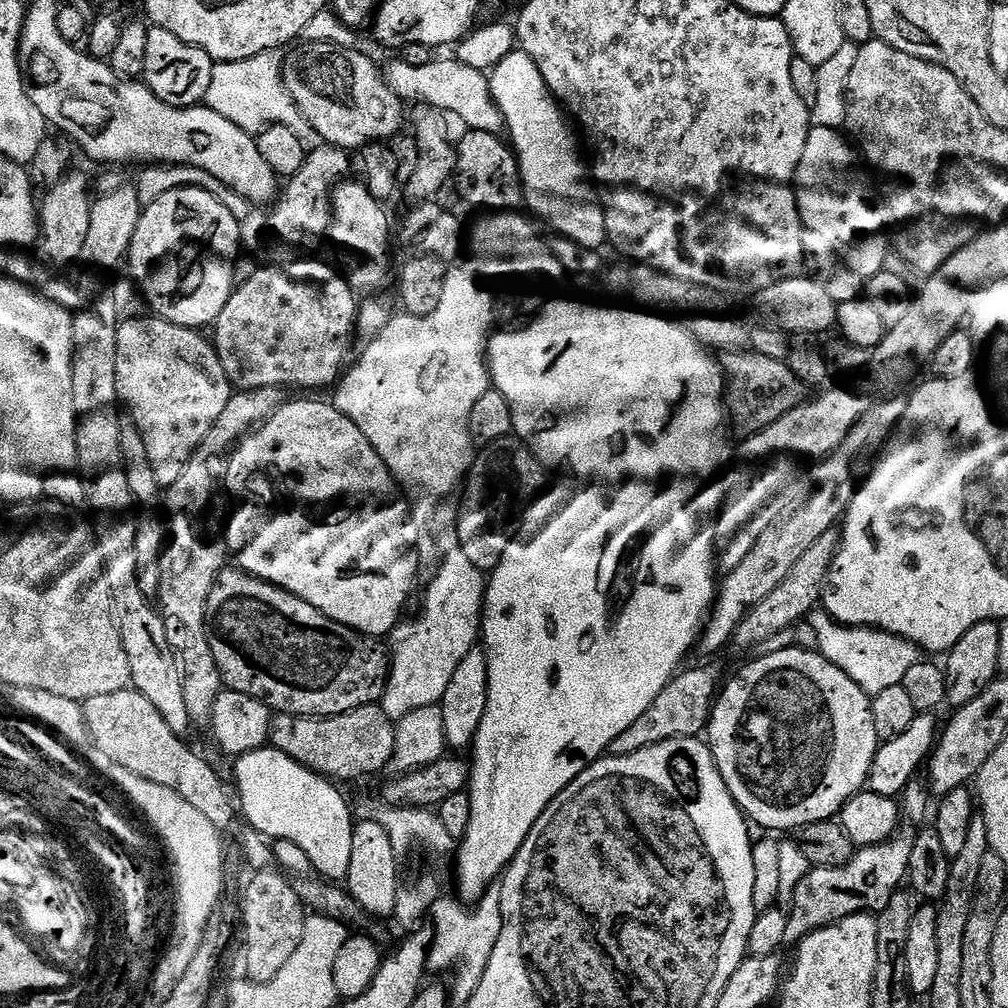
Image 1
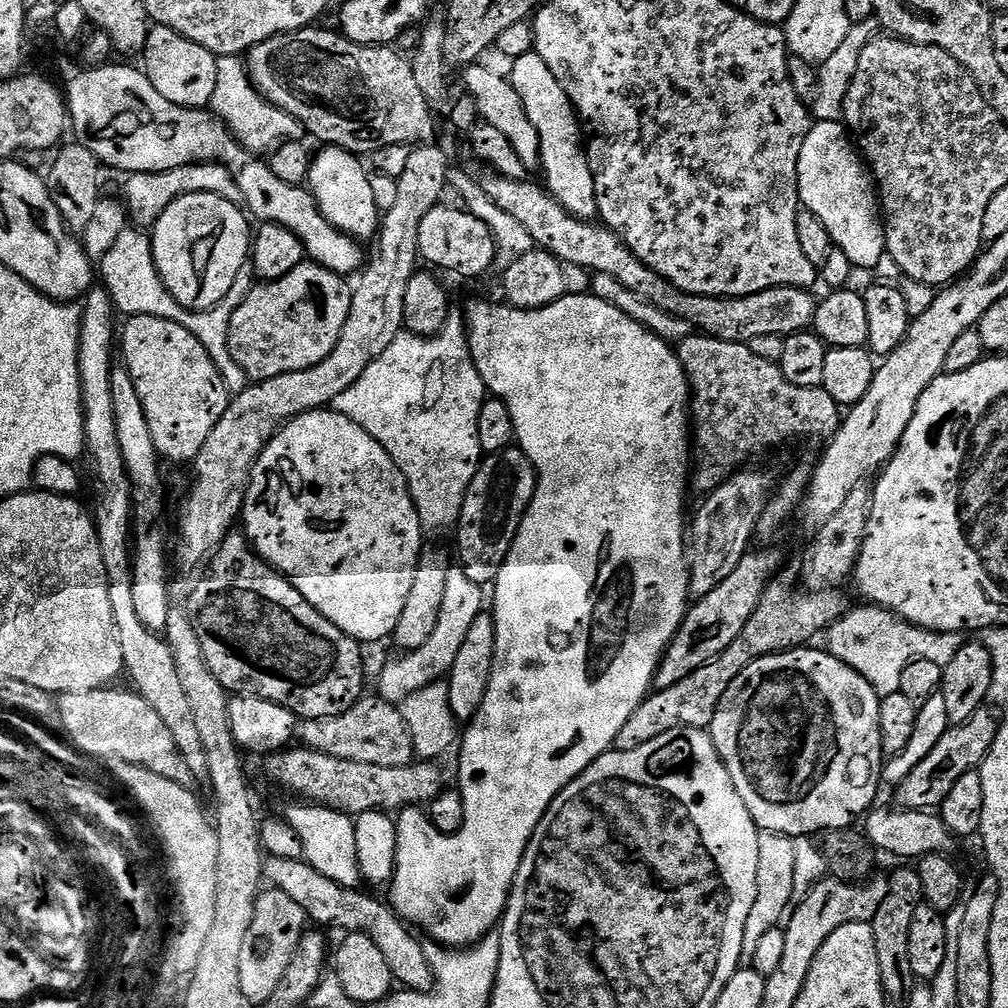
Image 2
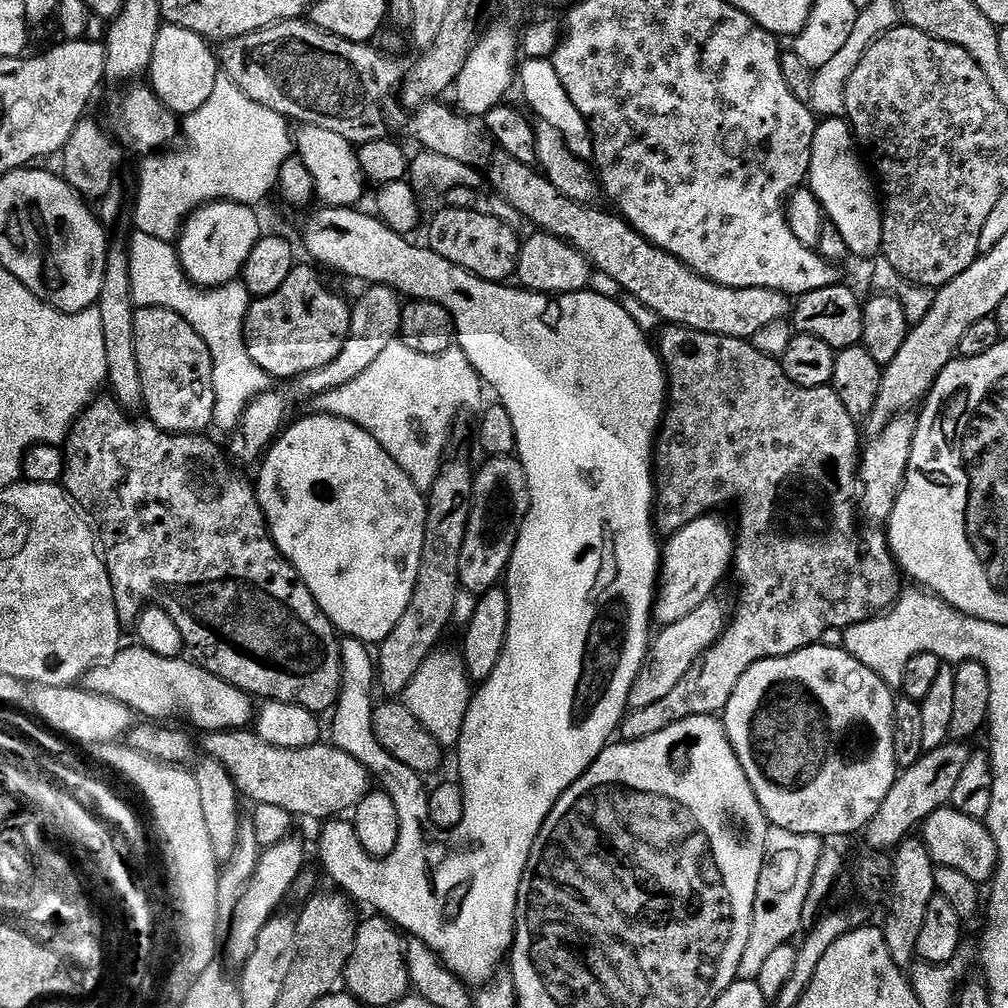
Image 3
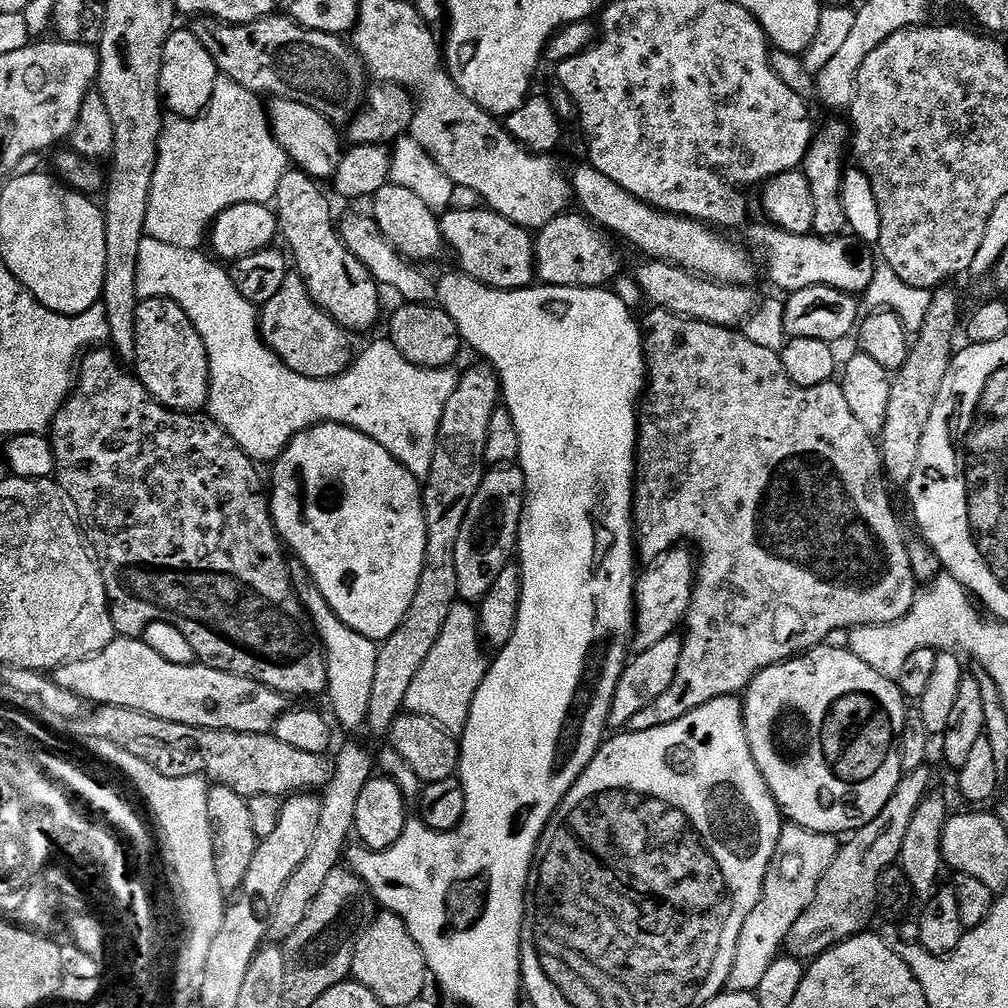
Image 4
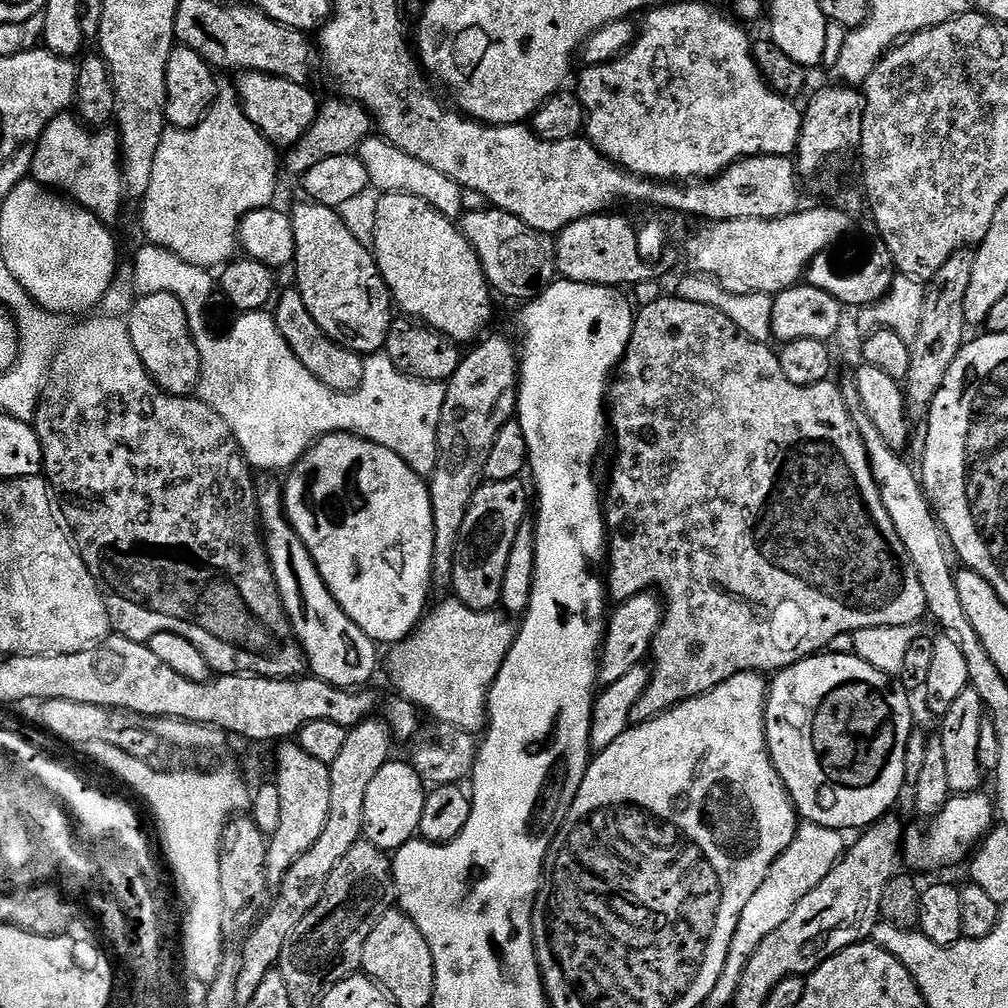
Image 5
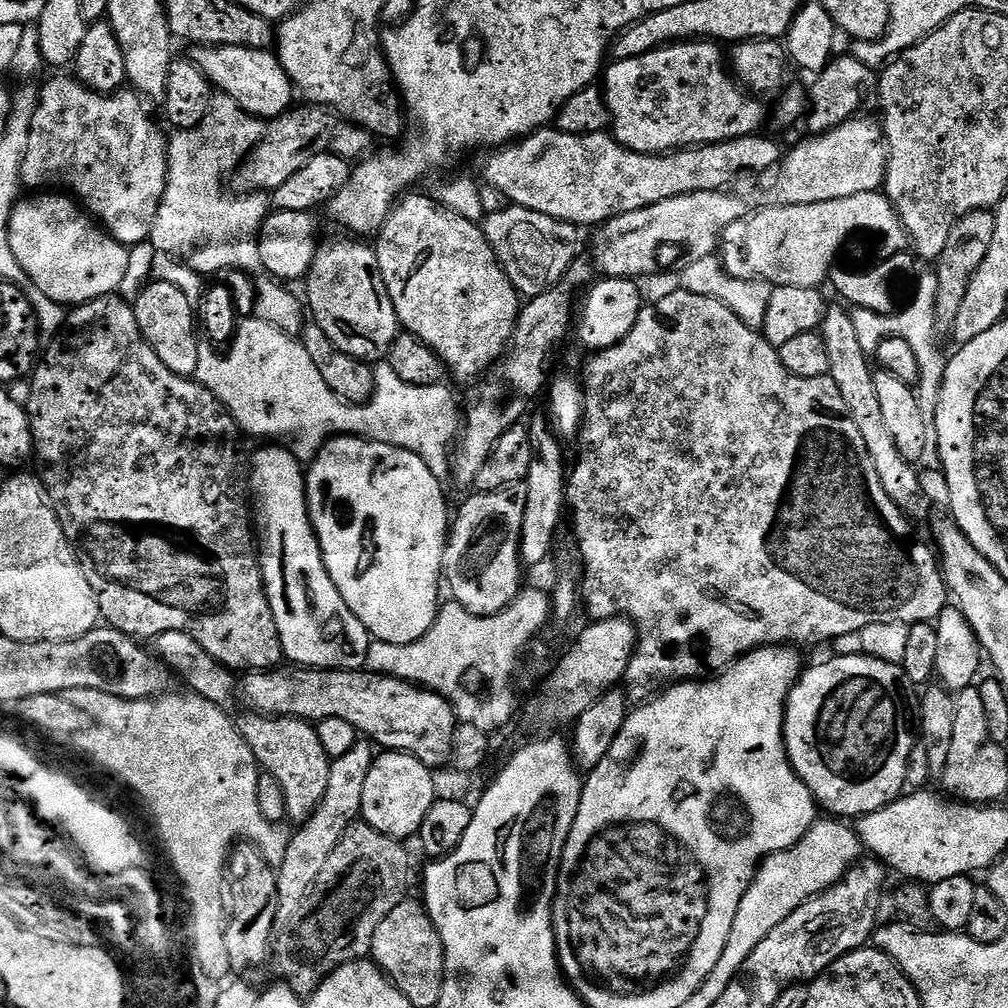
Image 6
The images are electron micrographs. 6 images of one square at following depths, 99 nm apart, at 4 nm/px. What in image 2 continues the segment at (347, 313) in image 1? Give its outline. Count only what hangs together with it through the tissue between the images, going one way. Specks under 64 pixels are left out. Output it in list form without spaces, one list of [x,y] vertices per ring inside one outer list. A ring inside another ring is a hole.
[[[305,262],[298,265],[294,270],[290,270],[290,274],[286,274],[286,278],[260,282],[251,288],[245,294],[244,301],[234,310],[228,327],[228,349],[234,362],[238,362],[238,366],[242,366],[242,370],[248,376],[249,381],[259,382],[266,378],[278,378],[278,374],[294,374],[298,370],[310,370],[310,366],[318,366],[323,362],[332,353],[334,346],[338,346],[338,338],[342,338],[342,326],[346,326],[346,314],[350,314],[353,285],[348,283],[349,281],[345,277],[339,276],[337,272],[326,270],[321,264]]]

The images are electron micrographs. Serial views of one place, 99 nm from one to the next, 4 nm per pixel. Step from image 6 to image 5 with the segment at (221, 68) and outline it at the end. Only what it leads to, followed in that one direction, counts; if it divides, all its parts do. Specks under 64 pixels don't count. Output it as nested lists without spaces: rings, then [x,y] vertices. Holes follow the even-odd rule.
[[[241,72],[235,78],[237,80],[234,91],[246,118],[250,118],[250,122],[254,122],[257,130],[273,145],[295,146],[307,134],[309,126],[316,121],[318,99],[311,92],[311,87],[265,72]]]

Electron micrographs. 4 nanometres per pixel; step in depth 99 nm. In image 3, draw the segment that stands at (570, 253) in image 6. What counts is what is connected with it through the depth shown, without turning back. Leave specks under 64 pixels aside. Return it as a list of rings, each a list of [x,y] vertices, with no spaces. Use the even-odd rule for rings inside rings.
[[[444,208],[428,228],[427,243],[446,262],[454,262],[478,278],[508,282],[516,276],[522,240],[506,221],[496,216],[471,212],[468,208]]]

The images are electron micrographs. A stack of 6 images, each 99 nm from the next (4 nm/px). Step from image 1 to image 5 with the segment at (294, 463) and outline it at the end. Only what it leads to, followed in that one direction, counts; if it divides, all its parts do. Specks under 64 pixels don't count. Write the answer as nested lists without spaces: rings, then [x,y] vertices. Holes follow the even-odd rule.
[[[333,434],[331,436],[321,436],[287,473],[288,481],[283,481],[282,495],[284,498],[284,510],[287,519],[295,528],[302,542],[310,550],[330,594],[342,606],[342,610],[352,619],[360,629],[377,645],[391,646],[399,644],[406,637],[411,636],[416,631],[421,620],[426,615],[428,604],[428,587],[433,587],[432,559],[434,558],[434,510],[432,509],[432,499],[428,493],[429,481],[414,471],[408,463],[394,450],[386,450],[369,440],[363,440],[360,436],[351,434]]]

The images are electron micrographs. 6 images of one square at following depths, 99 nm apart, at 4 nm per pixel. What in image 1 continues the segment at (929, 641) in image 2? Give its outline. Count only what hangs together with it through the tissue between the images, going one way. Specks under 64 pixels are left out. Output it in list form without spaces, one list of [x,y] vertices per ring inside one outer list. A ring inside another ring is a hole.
[[[813,611],[810,617],[812,632],[816,635],[815,651],[819,652],[833,668],[842,670],[844,675],[864,693],[873,698],[882,690],[903,685],[906,670],[921,663],[922,652],[915,644],[901,640],[899,636],[889,636],[874,628],[846,628],[836,623],[827,612]]]

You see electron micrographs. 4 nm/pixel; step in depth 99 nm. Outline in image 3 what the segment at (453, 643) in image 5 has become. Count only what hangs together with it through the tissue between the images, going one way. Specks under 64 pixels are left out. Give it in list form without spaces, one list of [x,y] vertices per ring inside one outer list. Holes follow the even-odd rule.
[[[437,650],[429,654],[426,662],[422,662],[418,674],[414,674],[402,693],[402,702],[413,718],[440,743],[441,749],[448,750],[455,749],[460,743],[468,703],[473,695],[474,688],[468,679],[468,671],[464,669],[461,653]]]

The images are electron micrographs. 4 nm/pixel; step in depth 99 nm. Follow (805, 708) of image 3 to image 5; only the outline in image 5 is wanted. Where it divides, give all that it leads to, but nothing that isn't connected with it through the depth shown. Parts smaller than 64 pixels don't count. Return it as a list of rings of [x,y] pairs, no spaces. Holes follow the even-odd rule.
[[[845,651],[846,653],[831,652],[807,655],[804,660],[799,660],[797,664],[792,664],[788,668],[780,669],[771,677],[768,685],[768,701],[764,704],[764,729],[768,739],[768,753],[772,759],[772,765],[776,768],[776,773],[782,778],[788,796],[791,797],[792,803],[796,806],[797,813],[807,823],[841,830],[849,830],[848,828],[863,830],[869,828],[877,820],[881,820],[882,817],[889,815],[895,809],[892,807],[895,806],[900,791],[906,788],[904,778],[906,774],[906,750],[914,729],[912,704],[908,701],[910,692],[909,689],[894,682],[893,677],[887,676],[886,673],[874,666],[870,666],[862,658],[849,654],[847,651]]]

